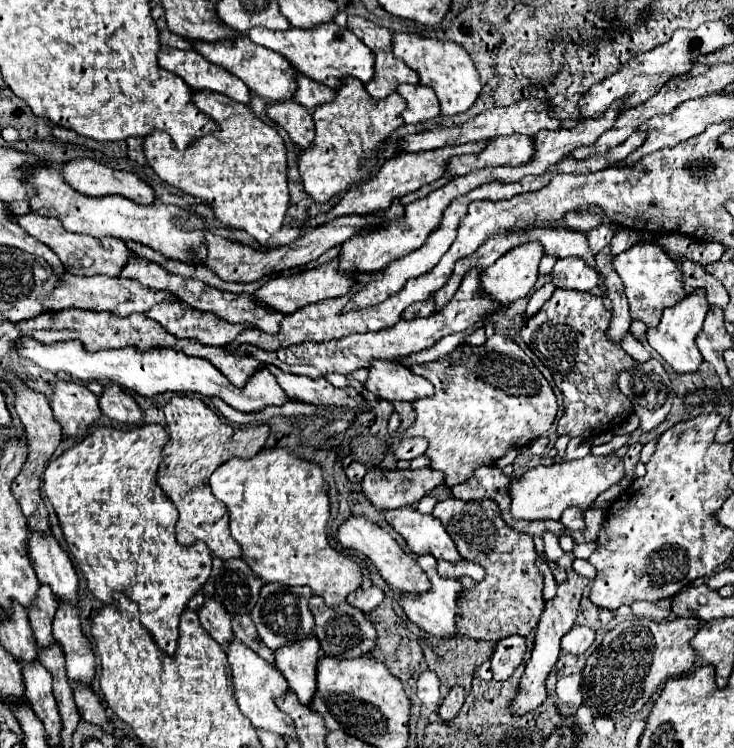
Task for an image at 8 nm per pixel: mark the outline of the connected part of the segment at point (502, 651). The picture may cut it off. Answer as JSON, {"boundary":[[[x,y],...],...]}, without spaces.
{"boundary":[[[509,636],[497,642],[497,650],[491,656],[491,670],[493,680],[507,680],[513,676],[517,666],[523,662],[527,644],[523,636]]]}

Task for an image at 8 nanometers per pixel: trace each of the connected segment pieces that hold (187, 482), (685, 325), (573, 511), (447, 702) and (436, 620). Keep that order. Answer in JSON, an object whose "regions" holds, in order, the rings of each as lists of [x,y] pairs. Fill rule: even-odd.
{"regions":[[[[175,396],[165,406],[165,418],[169,426],[169,444],[163,448],[157,484],[179,510],[177,542],[183,546],[191,546],[197,540],[203,540],[209,550],[221,560],[243,556],[241,546],[237,546],[237,542],[229,534],[227,508],[223,502],[215,500],[207,482],[209,476],[217,470],[217,466],[221,466],[221,462],[227,462],[235,456],[253,458],[265,446],[269,438],[269,426],[261,424],[245,430],[223,428],[221,418],[217,418],[213,410],[205,408],[203,400],[187,396]]],[[[695,290],[693,294],[687,294],[677,306],[665,308],[659,326],[655,330],[647,330],[647,342],[663,356],[663,360],[675,372],[681,372],[681,374],[695,372],[699,368],[699,364],[703,362],[699,348],[695,344],[695,338],[701,332],[707,312],[709,312],[709,304],[705,302],[705,294],[701,294],[701,290]]],[[[569,508],[569,510],[565,510],[565,514],[561,516],[563,526],[569,528],[569,530],[583,530],[583,528],[585,528],[583,512],[585,512],[585,510],[577,510],[577,508]]],[[[453,686],[449,690],[449,694],[443,698],[443,704],[439,708],[443,722],[451,722],[457,716],[457,712],[461,710],[463,702],[465,702],[465,690],[461,686]]],[[[425,554],[425,556],[419,556],[417,558],[419,566],[427,572],[429,580],[431,580],[431,590],[425,592],[425,594],[403,594],[401,598],[401,606],[407,614],[407,618],[421,630],[433,634],[433,636],[439,636],[439,638],[455,638],[459,634],[457,630],[457,622],[455,622],[455,616],[457,616],[457,606],[463,598],[463,586],[459,586],[457,580],[451,580],[451,578],[441,578],[437,574],[437,566],[435,566],[435,558],[431,554]]]]}

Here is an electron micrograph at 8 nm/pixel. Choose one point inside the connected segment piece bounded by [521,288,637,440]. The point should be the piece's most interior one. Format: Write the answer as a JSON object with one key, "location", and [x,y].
{"location":[569,334]}

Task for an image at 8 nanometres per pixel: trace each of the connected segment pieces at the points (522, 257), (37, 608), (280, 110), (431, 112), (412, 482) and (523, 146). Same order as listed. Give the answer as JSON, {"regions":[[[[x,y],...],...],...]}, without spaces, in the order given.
{"regions":[[[[539,242],[515,246],[513,250],[509,250],[509,254],[503,254],[493,266],[483,270],[481,290],[503,304],[527,296],[537,282],[541,258],[543,250]]],[[[41,586],[37,592],[37,600],[29,608],[29,622],[35,632],[39,648],[47,648],[47,646],[57,644],[57,640],[53,638],[53,630],[51,630],[57,606],[59,606],[59,602],[55,600],[49,586]]],[[[287,100],[287,102],[269,104],[267,114],[273,122],[277,122],[287,130],[291,140],[301,150],[307,150],[313,144],[313,116],[299,102]]],[[[403,84],[397,88],[397,94],[401,94],[407,102],[407,108],[401,114],[405,124],[419,124],[439,116],[439,102],[433,90],[429,90],[429,86]]],[[[419,468],[419,470],[369,470],[361,480],[363,496],[377,508],[405,508],[417,504],[425,494],[443,482],[441,472]]],[[[501,136],[489,140],[487,148],[481,154],[465,154],[453,156],[449,162],[449,170],[455,176],[469,174],[477,168],[497,168],[497,166],[525,166],[533,160],[535,146],[531,136]]]]}

